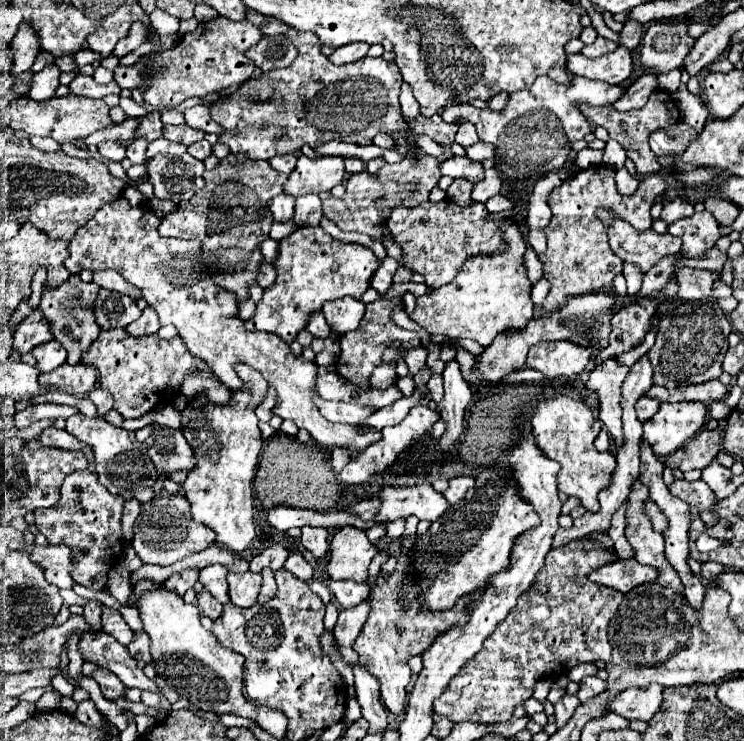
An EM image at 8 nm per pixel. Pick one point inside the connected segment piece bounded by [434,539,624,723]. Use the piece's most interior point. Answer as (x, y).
(562, 621)

